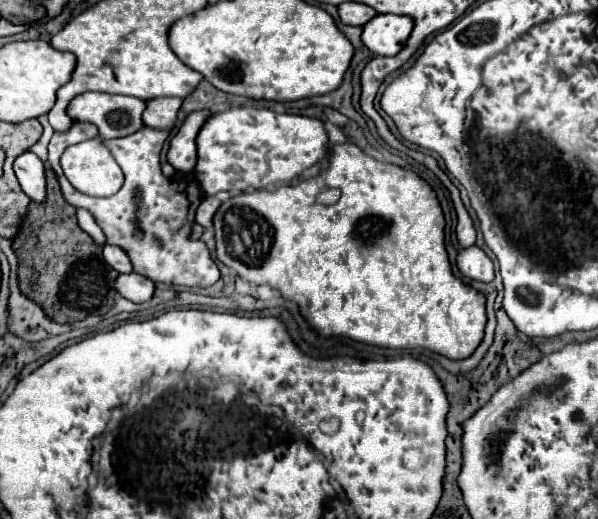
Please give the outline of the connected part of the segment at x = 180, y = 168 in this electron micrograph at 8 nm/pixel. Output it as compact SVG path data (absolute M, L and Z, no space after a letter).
M209 110L189 114L187 120L183 122L183 126L179 128L179 132L175 134L175 138L171 140L171 148L169 148L167 158L175 166L177 172L193 172L195 170L195 164L197 164L195 138L209 116L211 116Z

